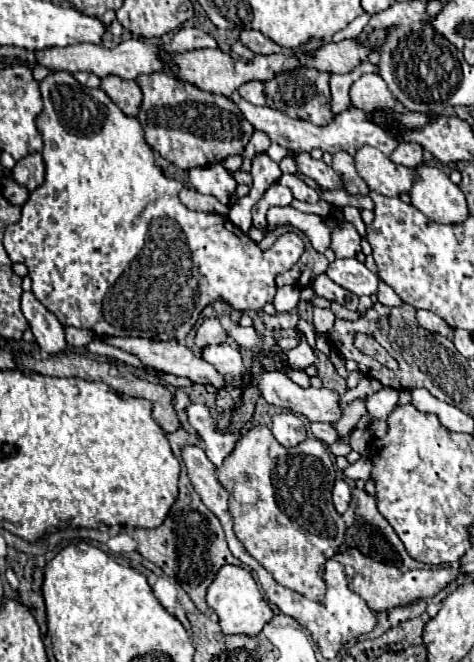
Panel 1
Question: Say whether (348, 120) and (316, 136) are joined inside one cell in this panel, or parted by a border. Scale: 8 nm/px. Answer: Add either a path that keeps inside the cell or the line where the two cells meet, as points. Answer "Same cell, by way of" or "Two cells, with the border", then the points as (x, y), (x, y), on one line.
Same cell, by way of (336, 134)

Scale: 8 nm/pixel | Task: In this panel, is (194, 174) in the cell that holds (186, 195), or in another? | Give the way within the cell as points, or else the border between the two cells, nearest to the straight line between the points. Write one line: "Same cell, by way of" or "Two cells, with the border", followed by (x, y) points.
Two cells, with the border (193, 188), (199, 191), (199, 193), (215, 196), (221, 203), (223, 203), (223, 205), (230, 206)

